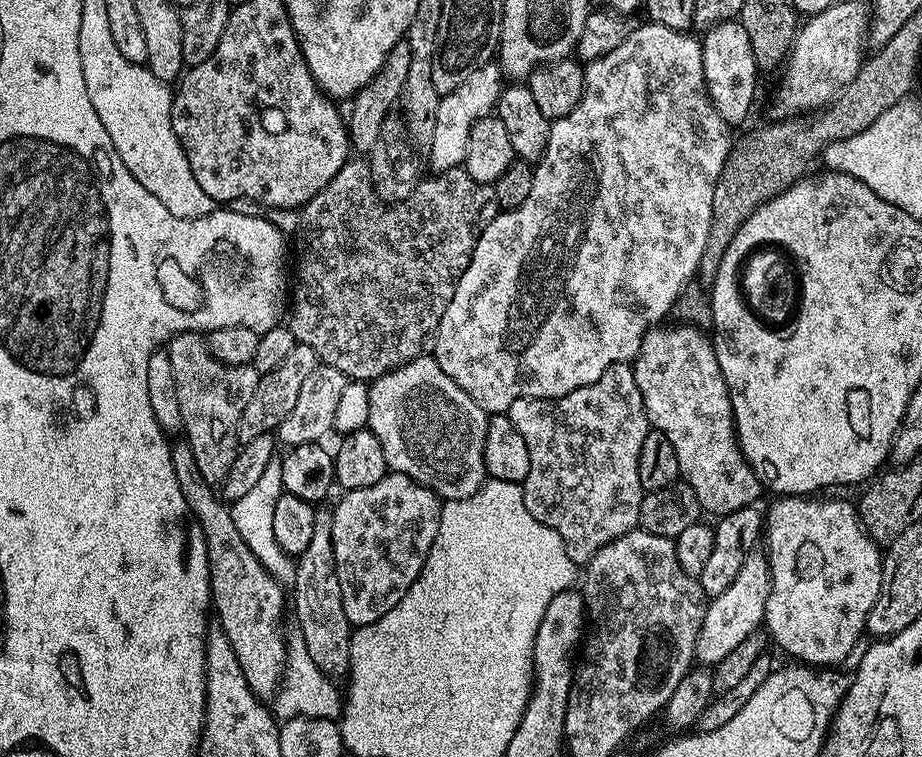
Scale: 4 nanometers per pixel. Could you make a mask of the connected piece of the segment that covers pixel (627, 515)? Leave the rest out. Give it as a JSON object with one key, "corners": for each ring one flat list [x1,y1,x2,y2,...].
{"corners":[[631,363,612,364,598,382,590,382,590,386,565,396,521,396,508,407,506,415,514,422,518,434,522,434,526,450,530,450,530,470,522,481,526,510,560,535,577,566,587,565,604,544,639,525,640,505,646,493,638,478,638,458,650,425]]}

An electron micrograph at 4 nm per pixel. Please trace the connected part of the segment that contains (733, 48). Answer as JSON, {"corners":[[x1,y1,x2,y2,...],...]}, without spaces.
{"corners":[[735,19,711,25,702,36,702,66,705,72,707,94,718,114,730,126,740,124,752,112,756,100,756,72,758,65,746,30]]}

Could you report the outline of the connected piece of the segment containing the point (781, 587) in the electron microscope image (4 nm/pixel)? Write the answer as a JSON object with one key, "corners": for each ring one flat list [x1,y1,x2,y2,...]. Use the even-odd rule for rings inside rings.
{"corners":[[832,498,832,508,808,508,808,504,784,504,784,508,780,508,780,512,776,512,776,528,772,528,772,532,776,532,776,536,772,536,772,540,776,540,776,544,780,544,780,548,800,548,800,552,796,552,796,568,792,568,792,556,788,556,788,560,784,560,784,572,776,572,776,596,768,596,768,602,764,608,764,620,767,631,770,633,771,639,776,639,776,644,780,648,785,648,792,656,797,656,797,661,803,662,808,666,840,666,840,663,847,658,852,652,852,647,860,640,860,635,865,635,866,625,868,623,868,615,870,610,876,607,876,600,880,597,882,587,882,552,877,545,868,539,868,533,864,531,860,518,855,507,852,508,842,498]]}

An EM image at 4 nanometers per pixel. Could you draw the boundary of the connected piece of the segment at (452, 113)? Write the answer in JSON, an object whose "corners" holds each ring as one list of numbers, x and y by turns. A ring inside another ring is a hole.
{"corners":[[489,62,477,72,472,72,470,78,462,81,458,90,443,93,434,122,434,142,428,155,433,173,449,172,452,168,461,167,467,161,472,132,480,120,489,119,493,115,494,109,499,105,501,91,501,71,495,63]]}

